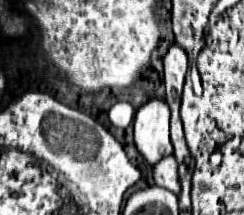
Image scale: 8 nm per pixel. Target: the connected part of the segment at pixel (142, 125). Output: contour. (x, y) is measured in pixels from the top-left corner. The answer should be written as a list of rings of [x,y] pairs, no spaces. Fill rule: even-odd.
[[[150,99],[134,115],[134,143],[144,159],[154,165],[172,153],[170,143],[170,109],[162,99]]]

